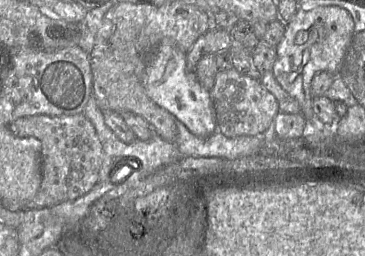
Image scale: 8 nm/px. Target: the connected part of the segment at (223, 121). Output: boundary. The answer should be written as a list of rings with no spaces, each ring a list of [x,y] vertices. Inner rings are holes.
[[[234,68],[217,72],[210,97],[215,110],[217,131],[227,137],[270,133],[273,120],[279,112],[275,97],[263,87],[259,79],[242,75]]]

